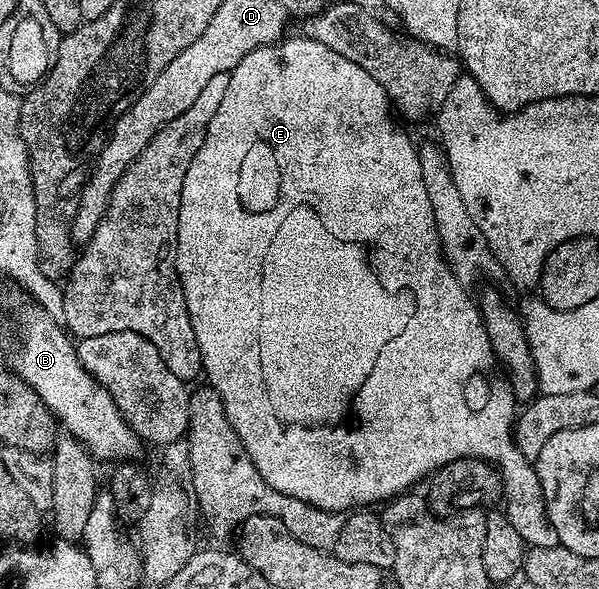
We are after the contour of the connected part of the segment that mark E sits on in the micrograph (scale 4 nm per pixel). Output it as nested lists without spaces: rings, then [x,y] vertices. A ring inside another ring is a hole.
[[[282,38],[276,43],[270,43],[268,47],[260,47],[247,53],[247,57],[243,57],[243,61],[239,61],[239,65],[235,65],[235,69],[229,72],[227,93],[223,97],[223,105],[219,105],[219,113],[215,113],[215,117],[211,117],[211,125],[207,125],[207,137],[203,141],[203,145],[199,145],[199,153],[195,153],[195,161],[191,161],[191,169],[187,169],[187,177],[183,177],[183,193],[179,201],[179,225],[177,226],[177,276],[181,279],[183,297],[187,301],[191,329],[195,329],[195,341],[199,341],[201,370],[204,378],[209,378],[206,379],[208,386],[213,387],[215,393],[219,393],[219,397],[223,401],[223,409],[227,409],[227,421],[231,421],[231,429],[235,429],[243,449],[247,449],[247,457],[251,457],[255,469],[259,469],[259,477],[263,477],[263,481],[267,481],[267,485],[271,485],[271,489],[275,489],[279,493],[287,493],[287,497],[295,497],[299,501],[309,503],[324,511],[349,513],[354,509],[365,509],[373,505],[369,503],[381,505],[386,501],[396,499],[398,495],[406,494],[410,489],[416,488],[413,486],[421,478],[424,480],[426,477],[432,476],[434,471],[451,461],[482,459],[485,463],[494,464],[497,472],[501,474],[503,511],[508,515],[511,525],[515,525],[515,529],[521,534],[522,541],[530,548],[558,546],[557,534],[545,512],[545,498],[539,485],[537,468],[531,462],[530,456],[528,459],[517,448],[515,416],[519,411],[518,400],[515,398],[506,376],[499,370],[497,357],[493,353],[493,346],[489,340],[485,323],[481,319],[478,304],[474,298],[472,301],[465,292],[468,291],[466,284],[460,283],[455,277],[455,273],[451,273],[441,252],[439,233],[435,229],[435,213],[431,213],[431,201],[427,197],[426,187],[423,186],[423,169],[419,169],[418,144],[409,140],[407,132],[397,128],[398,120],[395,118],[389,95],[383,89],[383,85],[379,85],[379,81],[375,81],[375,77],[371,77],[371,73],[367,73],[367,69],[359,69],[359,65],[355,65],[355,61],[347,61],[347,57],[335,53],[335,49],[327,49],[327,45],[319,45],[319,41],[314,39],[289,38]]]

